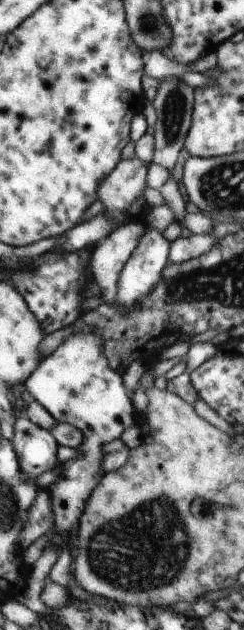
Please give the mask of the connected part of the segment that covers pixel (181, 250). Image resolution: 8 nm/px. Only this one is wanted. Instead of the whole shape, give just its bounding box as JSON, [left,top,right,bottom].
[169,234,219,265]

